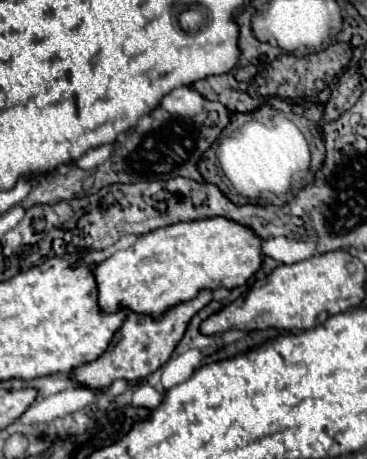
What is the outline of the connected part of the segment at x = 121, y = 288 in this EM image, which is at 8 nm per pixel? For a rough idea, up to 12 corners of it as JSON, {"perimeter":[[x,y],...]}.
{"perimeter":[[231,219],[161,227],[97,263],[99,305],[159,317],[245,285],[263,239]]}

